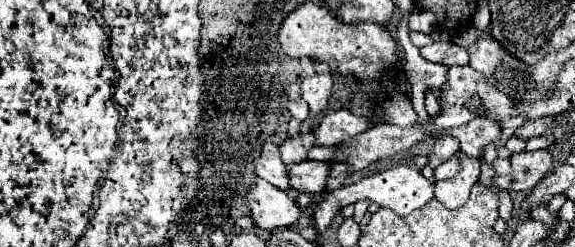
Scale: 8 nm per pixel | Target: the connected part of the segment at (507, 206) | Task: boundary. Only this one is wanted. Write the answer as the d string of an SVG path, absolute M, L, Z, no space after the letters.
M497 188L499 190L499 198L501 198L501 204L499 204L499 214L511 224L511 208L513 208L513 202L511 202L511 196L509 196L509 192L505 192L505 190L501 190L501 188Z

